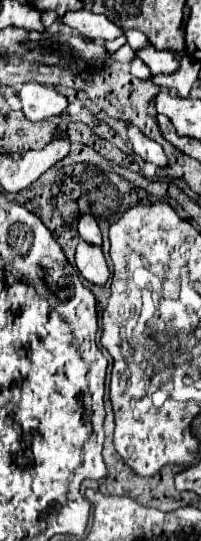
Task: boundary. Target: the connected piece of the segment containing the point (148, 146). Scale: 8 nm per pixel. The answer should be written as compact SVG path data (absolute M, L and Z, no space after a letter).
M132 125L128 127L128 139L130 139L130 143L134 143L134 153L142 161L150 161L156 167L168 167L168 157L160 143L148 139L140 129L136 129Z

